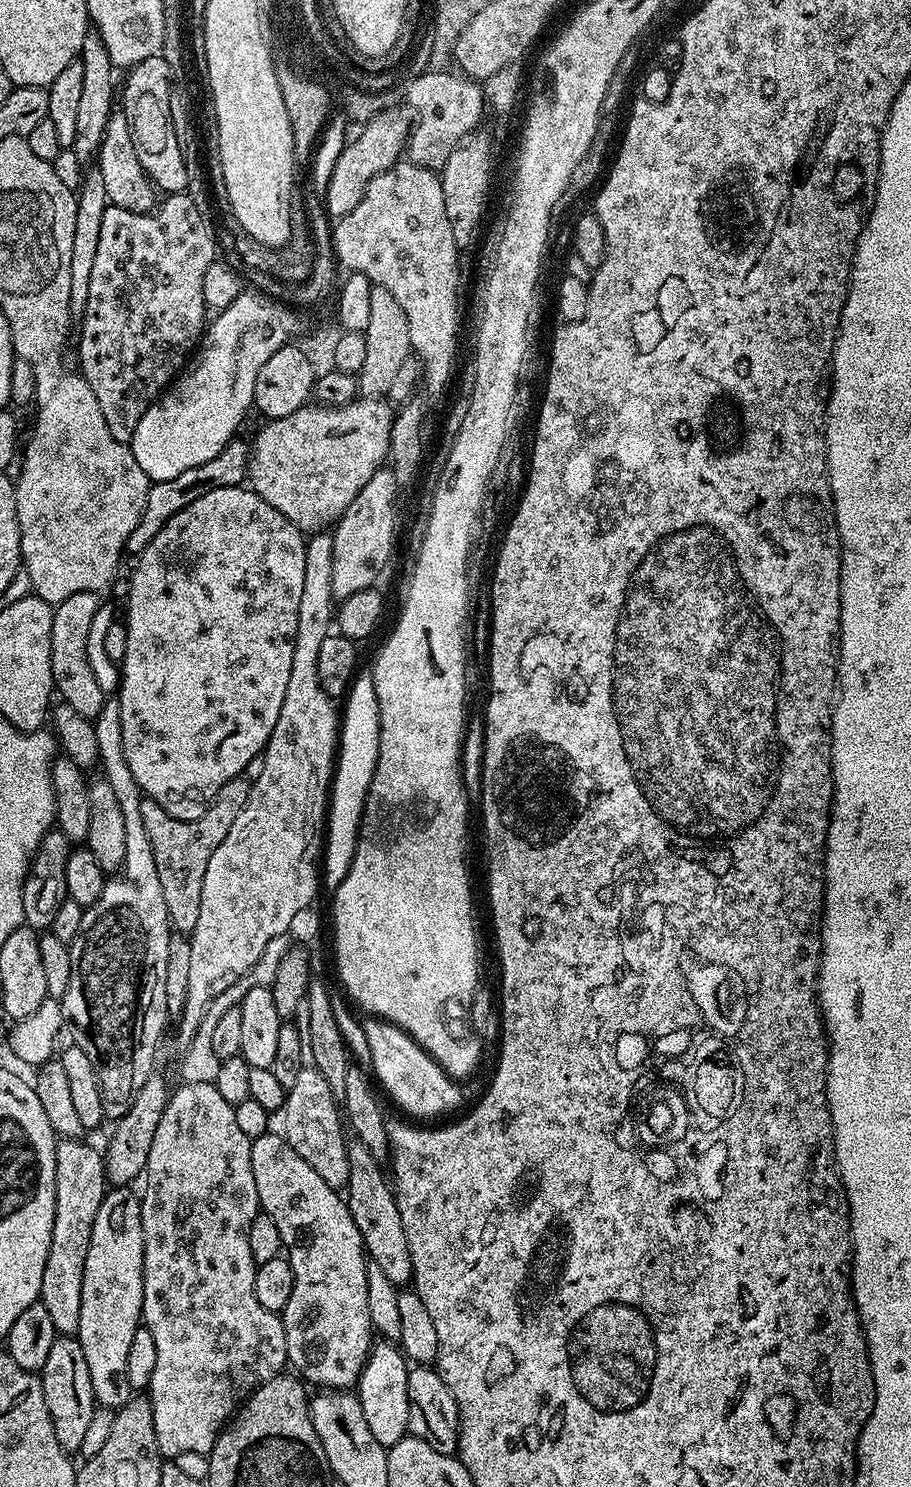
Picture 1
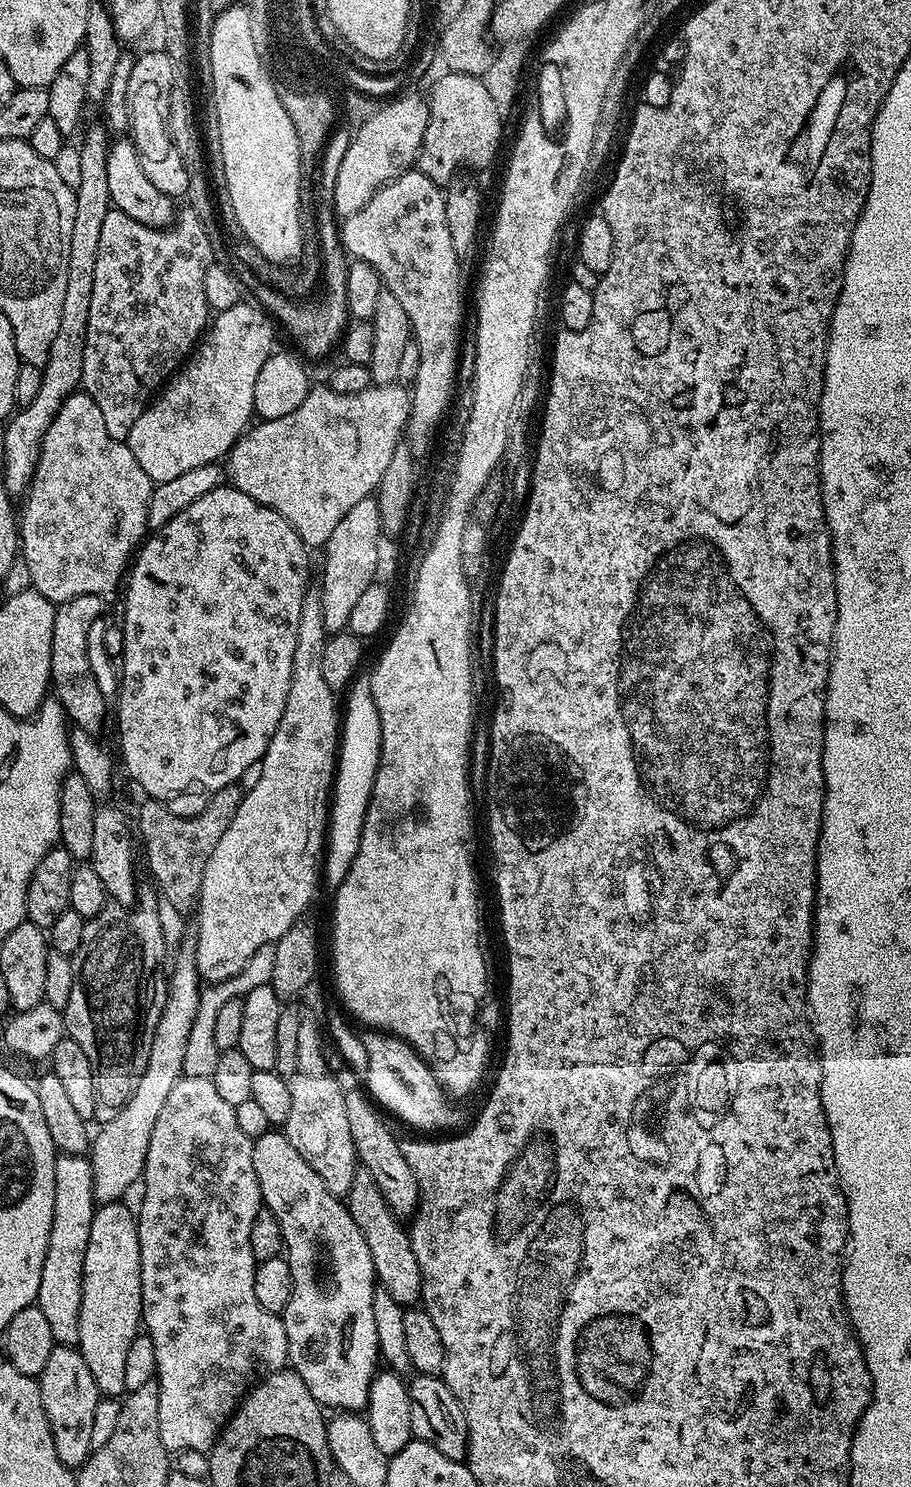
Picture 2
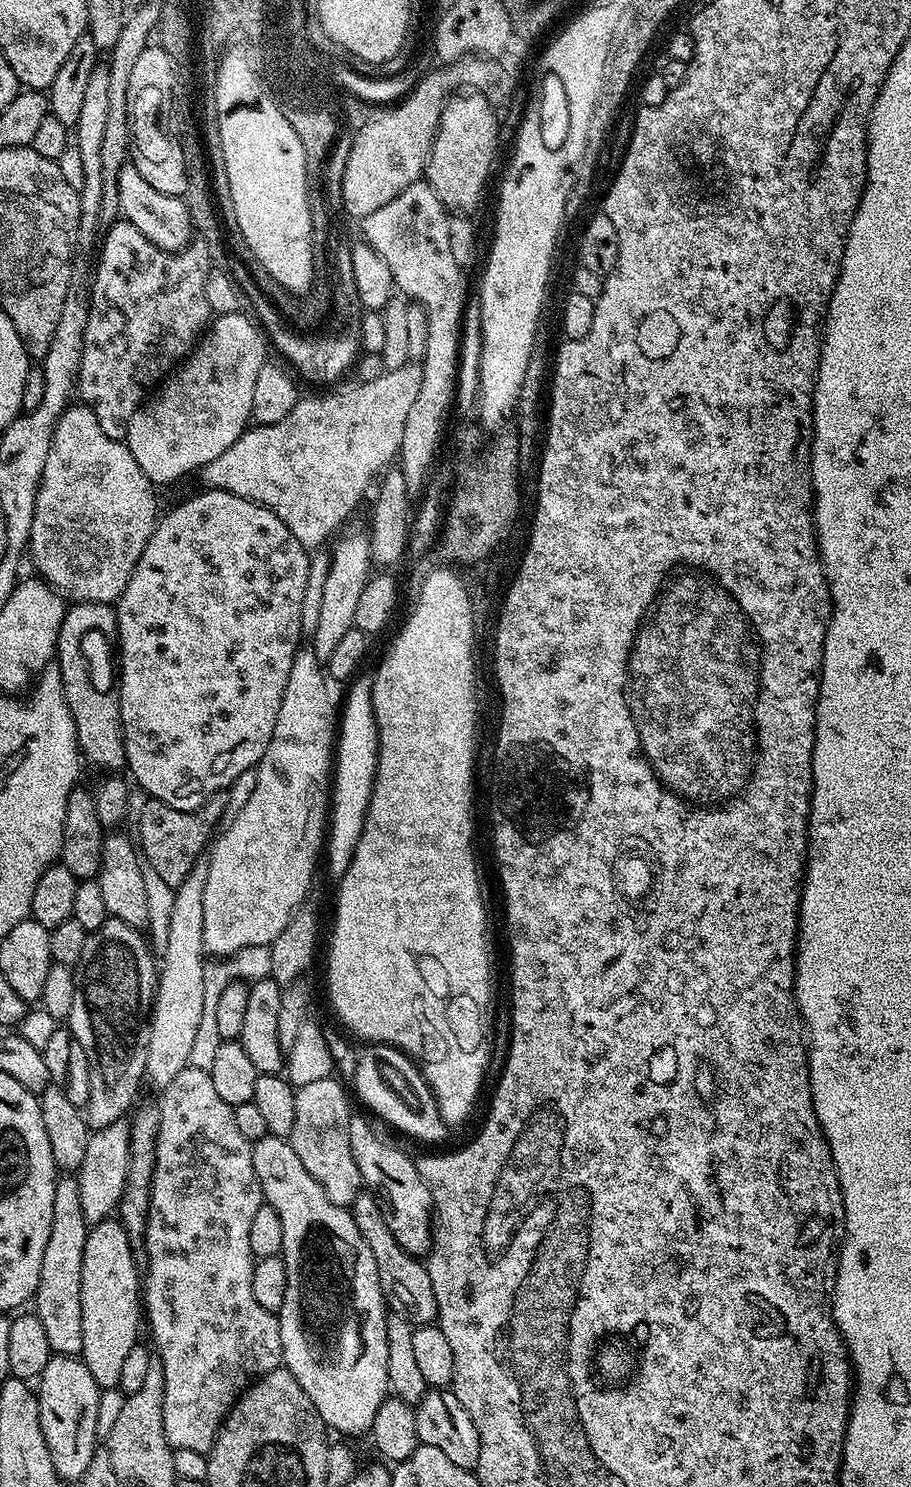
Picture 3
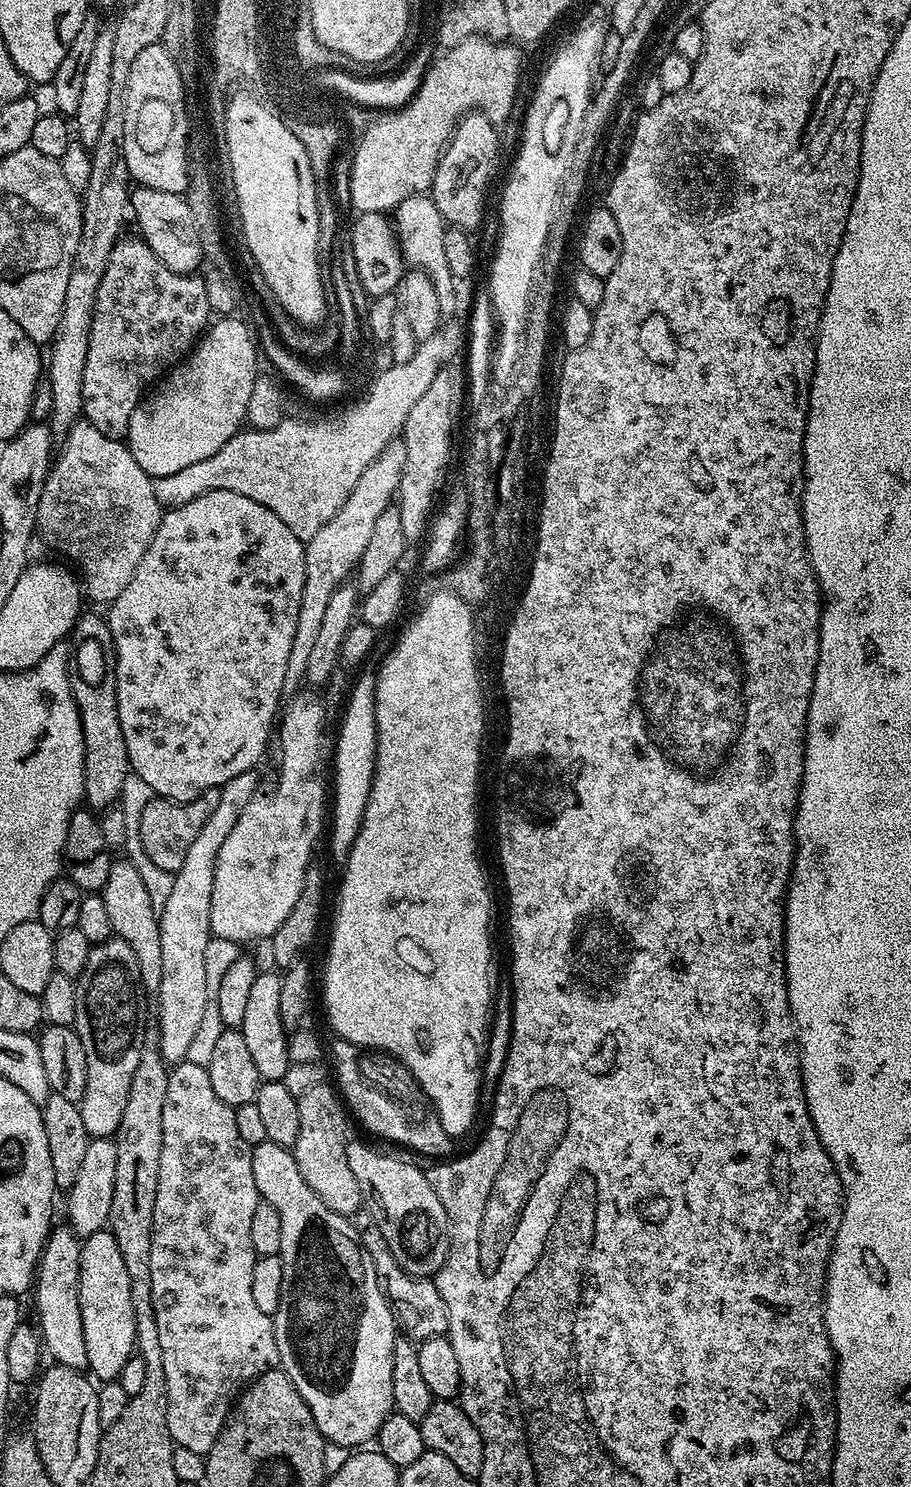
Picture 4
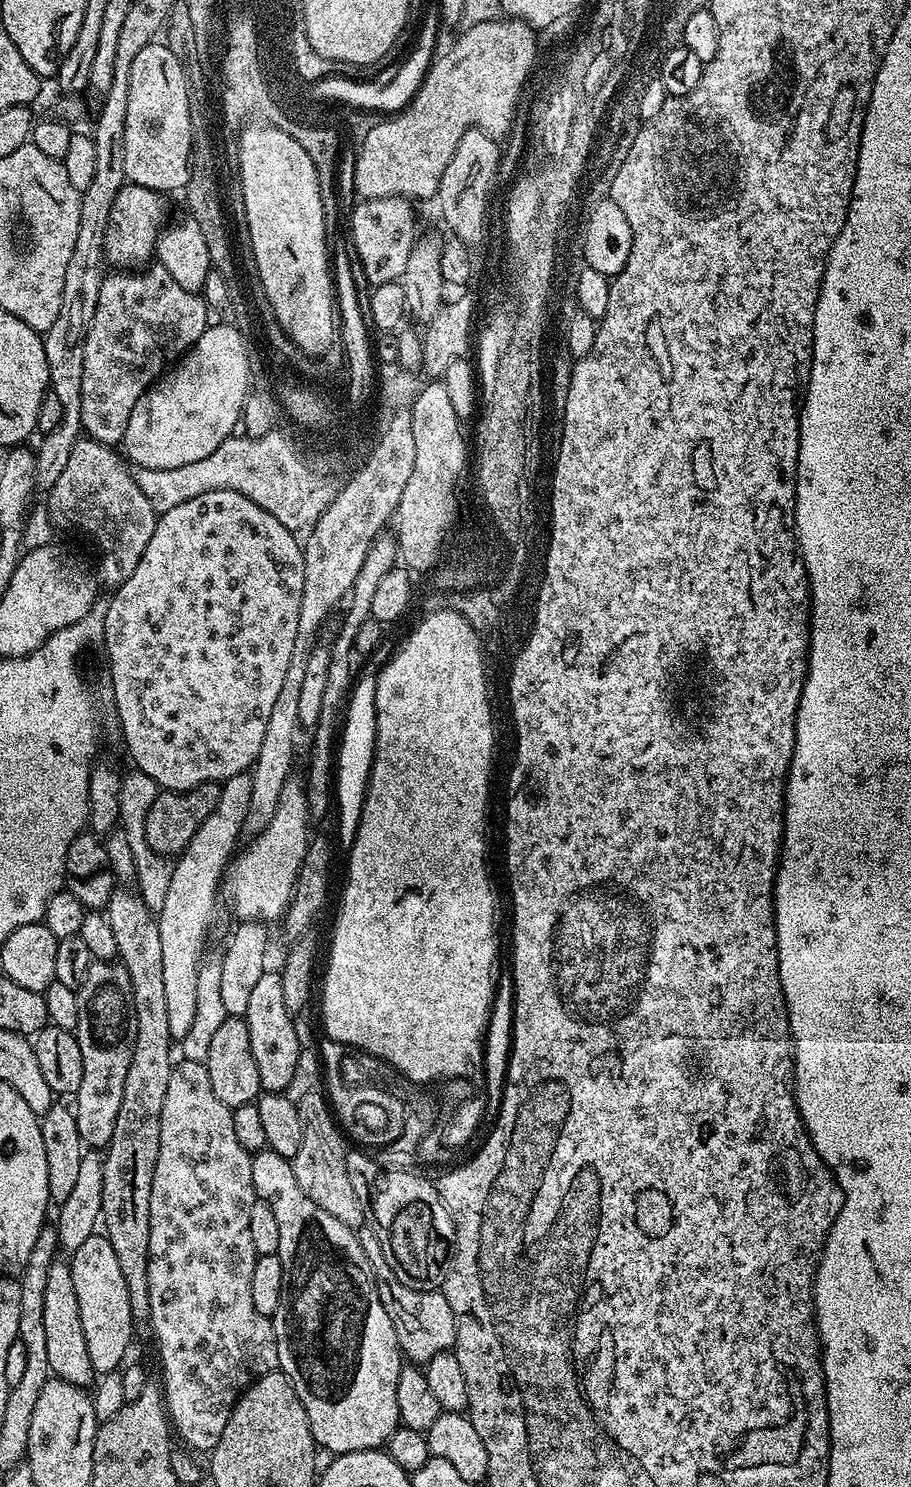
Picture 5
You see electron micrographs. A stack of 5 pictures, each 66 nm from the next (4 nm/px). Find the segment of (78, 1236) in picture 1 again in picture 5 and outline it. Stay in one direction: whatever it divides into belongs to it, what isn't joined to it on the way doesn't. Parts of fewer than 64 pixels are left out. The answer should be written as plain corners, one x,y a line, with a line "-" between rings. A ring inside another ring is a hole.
63,1259
53,1261
46,1282
46,1298
42,1309
46,1325
46,1358
50,1358
50,1373
55,1379
88,1386
88,1383
93,1383
94,1373
90,1354
86,1350
82,1318
78,1314
78,1294
72,1281
72,1266
67,1259

